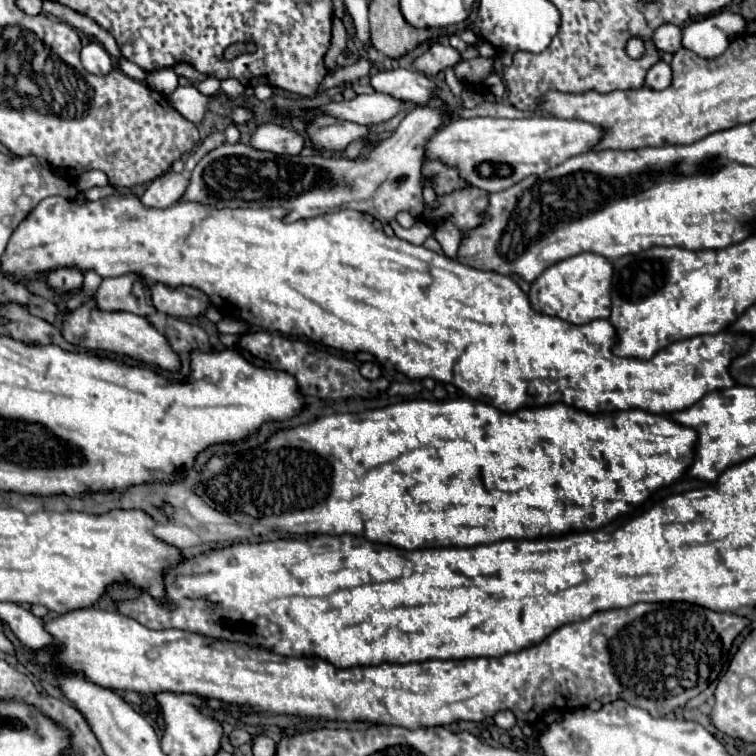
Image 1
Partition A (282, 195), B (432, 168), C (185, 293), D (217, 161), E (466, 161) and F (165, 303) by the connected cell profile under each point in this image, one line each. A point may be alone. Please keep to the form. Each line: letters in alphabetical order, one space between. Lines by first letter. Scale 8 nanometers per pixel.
A D
B
C F
E

